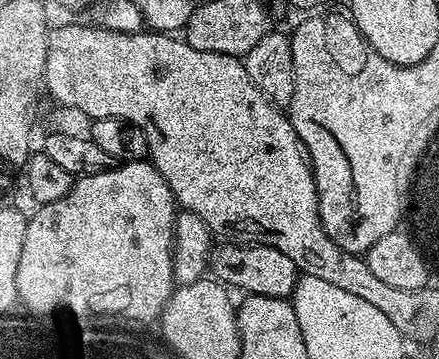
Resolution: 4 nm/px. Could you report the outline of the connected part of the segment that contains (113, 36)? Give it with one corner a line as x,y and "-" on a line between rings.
66,23
63,27
58,28
55,26
47,37
45,94
47,91
60,106
71,107
74,111
83,111
88,118
95,119
95,121
121,119
131,123
136,129
140,129
146,137
149,162
153,163
157,171
164,177
168,189
174,195
175,204
183,211
196,213
196,217
200,217
200,221
204,221
215,236
223,235
222,239
226,241
245,241
247,244
271,246
290,257
301,274
320,277
320,281
328,281
331,285
336,285
338,288
346,290
347,293
353,293
363,301
370,302
371,305
382,303
382,291
391,291
392,285
387,285
385,281
380,281
380,277
373,275
362,255
353,255
342,251
340,245
336,245
336,241
332,241
328,237
328,233
324,233
322,222
318,216
318,190
314,180
314,171
310,167
309,158
304,154
302,142
299,141
298,134
295,133
289,118
283,112
281,115
274,108
277,106
262,94
262,90
254,83
254,79
248,77
245,62
241,58
226,56
224,53
198,52
186,43
185,38
175,37
170,33
163,34
153,35
150,29
133,33
107,31
101,25
85,27
82,23

